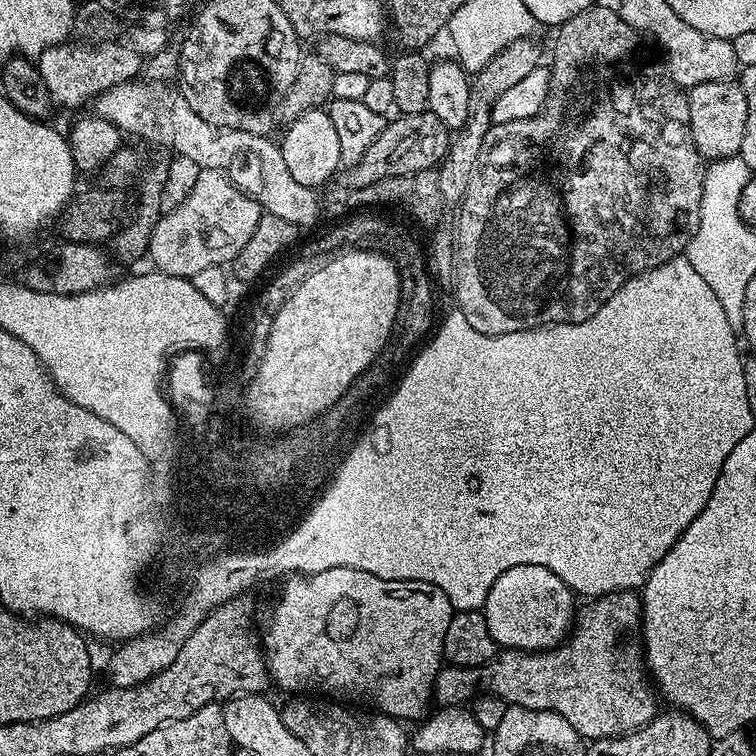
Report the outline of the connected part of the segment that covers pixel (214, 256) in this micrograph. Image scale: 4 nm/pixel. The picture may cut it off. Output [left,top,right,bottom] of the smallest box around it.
[147,168,262,278]

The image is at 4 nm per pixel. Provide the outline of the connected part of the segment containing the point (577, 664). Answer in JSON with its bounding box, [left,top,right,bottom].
[434,591,657,741]

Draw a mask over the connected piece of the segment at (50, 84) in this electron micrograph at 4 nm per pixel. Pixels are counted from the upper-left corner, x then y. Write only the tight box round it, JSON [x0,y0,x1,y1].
[38,42,142,108]

